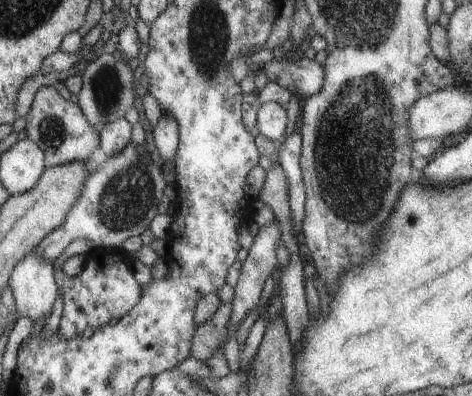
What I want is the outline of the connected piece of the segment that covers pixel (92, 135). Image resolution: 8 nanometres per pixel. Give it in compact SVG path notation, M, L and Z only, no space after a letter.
M42 87L35 96L31 110L25 116L27 120L27 138L37 142L45 152L45 167L61 166L67 162L79 160L86 162L101 146L100 131L91 126L79 104L64 100L54 87Z

